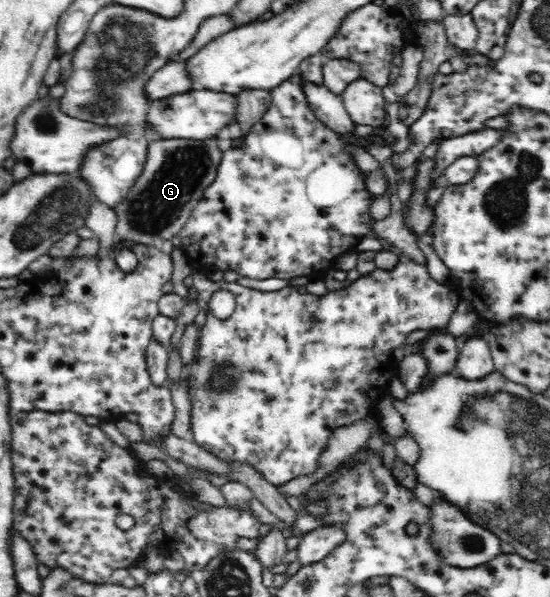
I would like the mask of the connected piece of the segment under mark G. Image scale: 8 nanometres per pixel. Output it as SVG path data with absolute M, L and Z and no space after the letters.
M216 136L202 141L194 141L194 138L186 138L186 141L152 138L140 177L126 197L112 207L117 215L116 240L155 245L178 234L191 219L204 189L215 179L223 157L216 140Z

